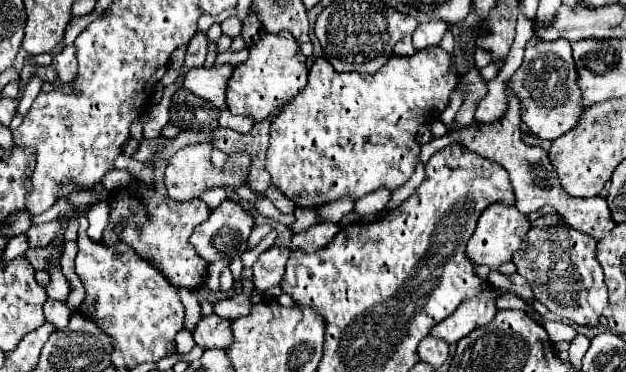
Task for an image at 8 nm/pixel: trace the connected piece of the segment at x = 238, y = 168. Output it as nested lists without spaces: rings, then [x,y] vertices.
[[[193,144],[193,146],[185,146],[181,148],[169,162],[165,168],[165,188],[169,198],[173,200],[191,200],[197,198],[199,192],[203,192],[205,188],[215,188],[215,186],[243,186],[245,182],[245,174],[249,168],[249,154],[243,152],[235,152],[229,156],[225,168],[215,168],[211,164],[211,144]]]

